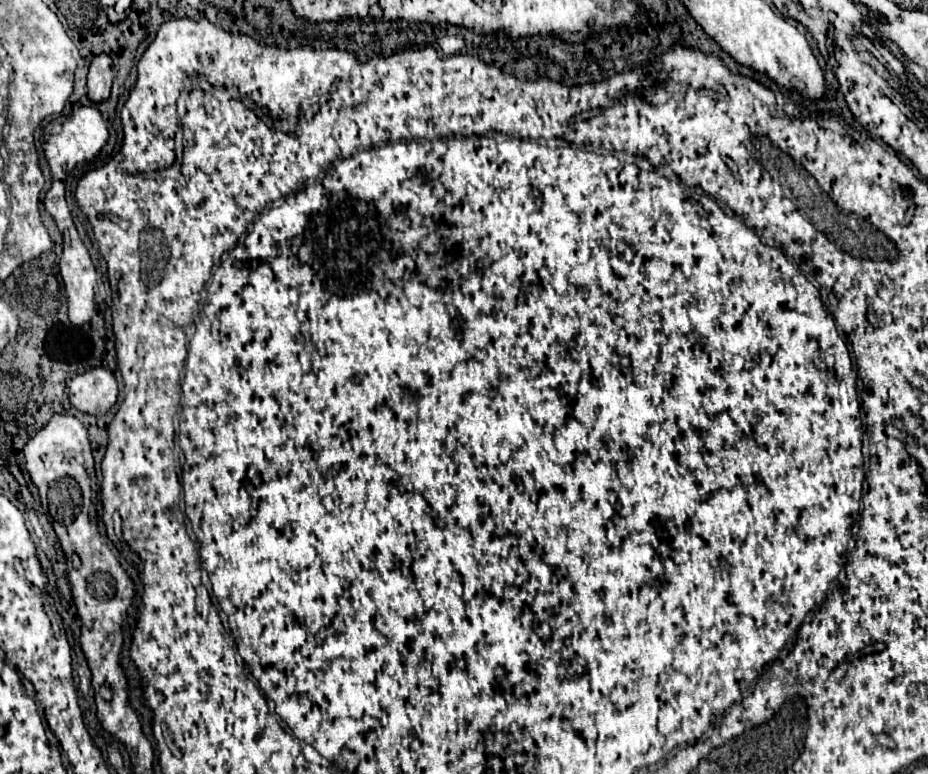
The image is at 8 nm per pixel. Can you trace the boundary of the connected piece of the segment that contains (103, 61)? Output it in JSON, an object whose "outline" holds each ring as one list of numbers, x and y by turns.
{"outline":[[108,55,94,57,88,69,88,99,102,103,110,97,112,89,112,59]]}

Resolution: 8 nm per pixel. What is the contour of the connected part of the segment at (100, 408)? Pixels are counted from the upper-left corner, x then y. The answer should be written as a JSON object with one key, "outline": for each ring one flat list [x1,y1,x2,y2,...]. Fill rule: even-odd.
{"outline":[[92,369,88,373,76,375,70,385,70,403,88,415,106,415,118,397,118,383,108,369]]}

